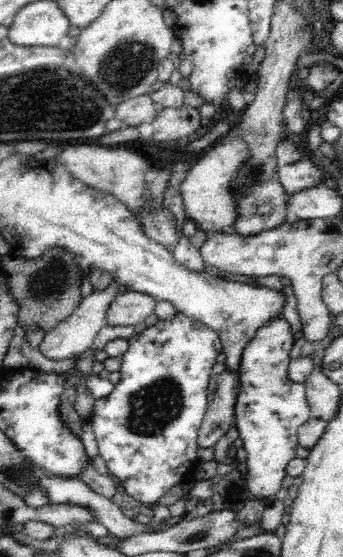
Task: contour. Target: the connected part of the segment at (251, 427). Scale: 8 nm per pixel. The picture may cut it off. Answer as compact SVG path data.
M283 317L257 330L243 351L242 367L237 375L234 423L243 441L242 447L247 451L246 484L252 498L267 505L276 500L288 461L295 457L299 427L311 418L306 387L287 377L289 352L295 343L291 331L289 322Z

